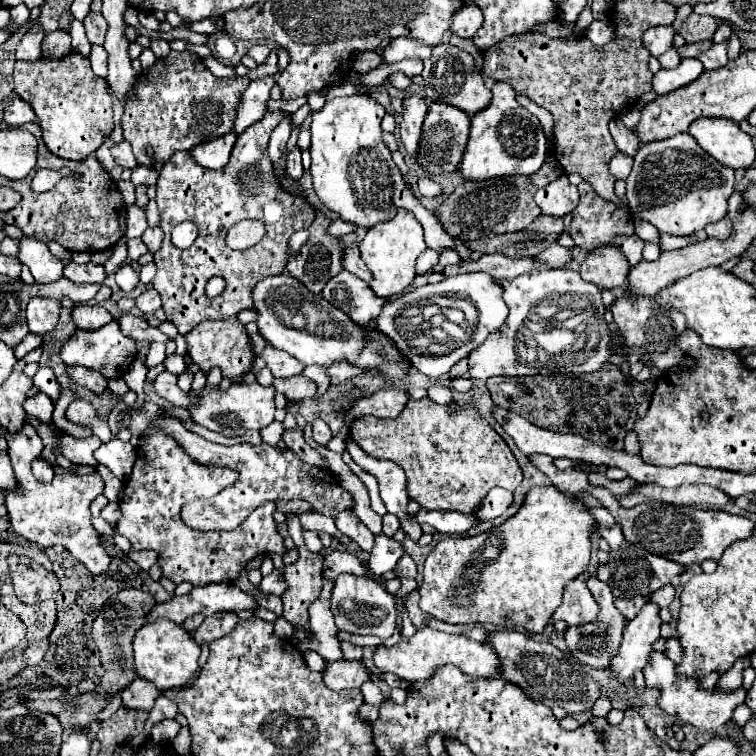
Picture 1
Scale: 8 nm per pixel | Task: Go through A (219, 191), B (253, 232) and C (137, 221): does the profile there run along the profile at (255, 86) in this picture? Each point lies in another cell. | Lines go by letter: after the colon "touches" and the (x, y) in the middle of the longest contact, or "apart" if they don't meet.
A: touches (253, 124)
B: apart
C: apart

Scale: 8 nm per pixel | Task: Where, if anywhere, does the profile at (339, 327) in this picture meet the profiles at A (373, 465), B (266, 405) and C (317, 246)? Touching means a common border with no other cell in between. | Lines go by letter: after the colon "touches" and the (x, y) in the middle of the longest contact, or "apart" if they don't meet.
A: apart
B: apart
C: touches (302, 283)

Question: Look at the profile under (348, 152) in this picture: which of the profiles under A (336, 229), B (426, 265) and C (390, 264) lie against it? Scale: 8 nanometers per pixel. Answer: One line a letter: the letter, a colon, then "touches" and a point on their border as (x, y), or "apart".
A: touches (349, 221)
B: touches (433, 249)
C: touches (393, 217)

